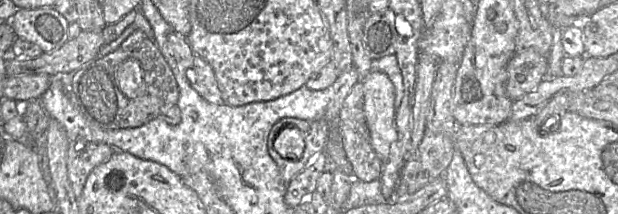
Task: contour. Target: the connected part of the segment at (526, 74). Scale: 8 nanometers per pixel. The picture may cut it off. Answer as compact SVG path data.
M532 48L516 51L509 60L506 92L514 102L537 88L547 72L547 58Z

